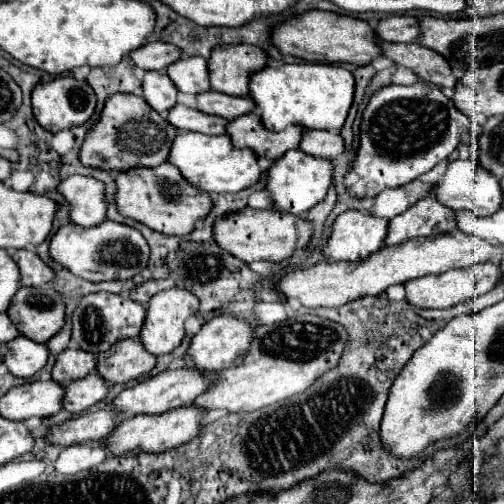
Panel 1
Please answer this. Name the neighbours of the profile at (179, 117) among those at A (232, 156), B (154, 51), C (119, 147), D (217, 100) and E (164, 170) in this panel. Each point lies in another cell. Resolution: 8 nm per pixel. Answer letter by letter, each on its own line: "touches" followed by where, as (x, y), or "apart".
A: touches (201, 132)
B: apart
C: touches (172, 124)
D: touches (212, 114)
E: apart

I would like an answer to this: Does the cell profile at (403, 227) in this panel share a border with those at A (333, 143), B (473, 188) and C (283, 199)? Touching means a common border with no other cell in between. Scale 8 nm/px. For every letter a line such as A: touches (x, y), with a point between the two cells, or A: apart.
A: apart
B: touches (442, 203)
C: apart

